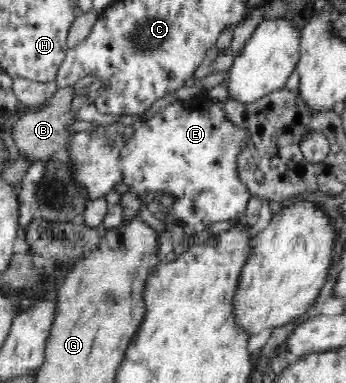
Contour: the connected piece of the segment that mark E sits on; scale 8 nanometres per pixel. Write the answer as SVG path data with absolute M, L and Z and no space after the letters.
M206 95L190 101L176 100L139 125L139 130L122 153L126 174L123 183L129 190L121 196L121 216L125 222L137 218L141 197L146 193L153 197L169 192L176 197L170 210L175 222L169 220L165 232L159 235L158 263L175 260L189 248L189 238L210 225L244 216L252 195L237 179L235 166L245 139L244 130L226 119L222 102Z

